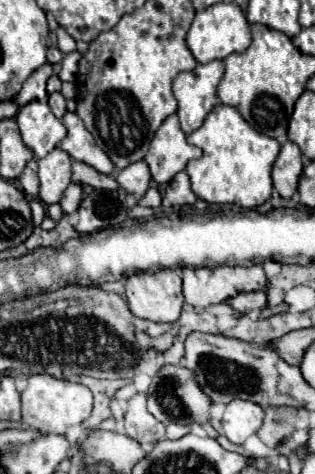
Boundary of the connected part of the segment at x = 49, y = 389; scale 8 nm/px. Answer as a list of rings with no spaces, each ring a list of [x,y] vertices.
[[[32,375],[28,379],[28,387],[22,391],[22,421],[40,433],[56,433],[62,435],[70,425],[78,425],[88,419],[92,413],[92,393],[88,387],[80,383],[70,383],[64,379],[54,379],[50,375]]]

